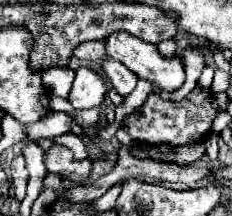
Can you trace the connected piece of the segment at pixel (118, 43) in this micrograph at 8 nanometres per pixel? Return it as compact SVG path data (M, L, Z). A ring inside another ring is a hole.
M113 32L105 40L107 56L123 62L139 78L157 84L157 88L173 92L185 82L185 70L179 56L165 60L159 56L157 46L143 42L129 32Z

